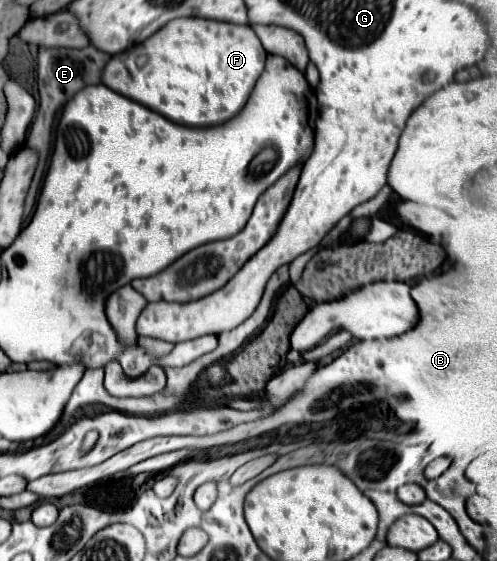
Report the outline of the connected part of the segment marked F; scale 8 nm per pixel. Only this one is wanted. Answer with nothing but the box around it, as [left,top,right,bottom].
[103,18,267,126]

